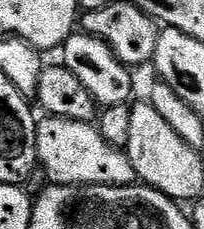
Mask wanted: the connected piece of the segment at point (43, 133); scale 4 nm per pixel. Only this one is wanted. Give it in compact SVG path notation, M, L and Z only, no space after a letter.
M42 117L37 124L36 150L38 163L43 172L45 168L50 183L79 186L97 184L127 188L134 185L137 180L128 155L122 149L111 147L93 124Z

